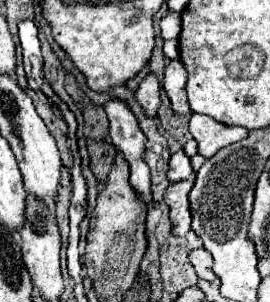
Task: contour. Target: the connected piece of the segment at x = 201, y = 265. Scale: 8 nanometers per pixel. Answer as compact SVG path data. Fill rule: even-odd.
M205 248L193 250L189 254L189 260L191 260L191 264L193 264L199 278L209 280L209 282L213 282L217 278L215 272L213 272L213 256L209 256L209 252L205 252Z

